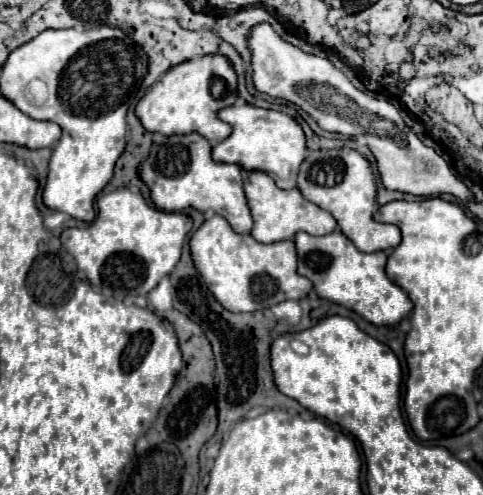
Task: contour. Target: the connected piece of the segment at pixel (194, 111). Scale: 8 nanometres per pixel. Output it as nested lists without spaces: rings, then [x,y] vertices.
[[[200,56],[186,60],[170,68],[136,104],[136,116],[148,132],[160,132],[164,136],[198,132],[210,140],[210,144],[222,142],[232,128],[216,118],[220,108],[234,104],[236,92],[236,72],[224,56]]]

